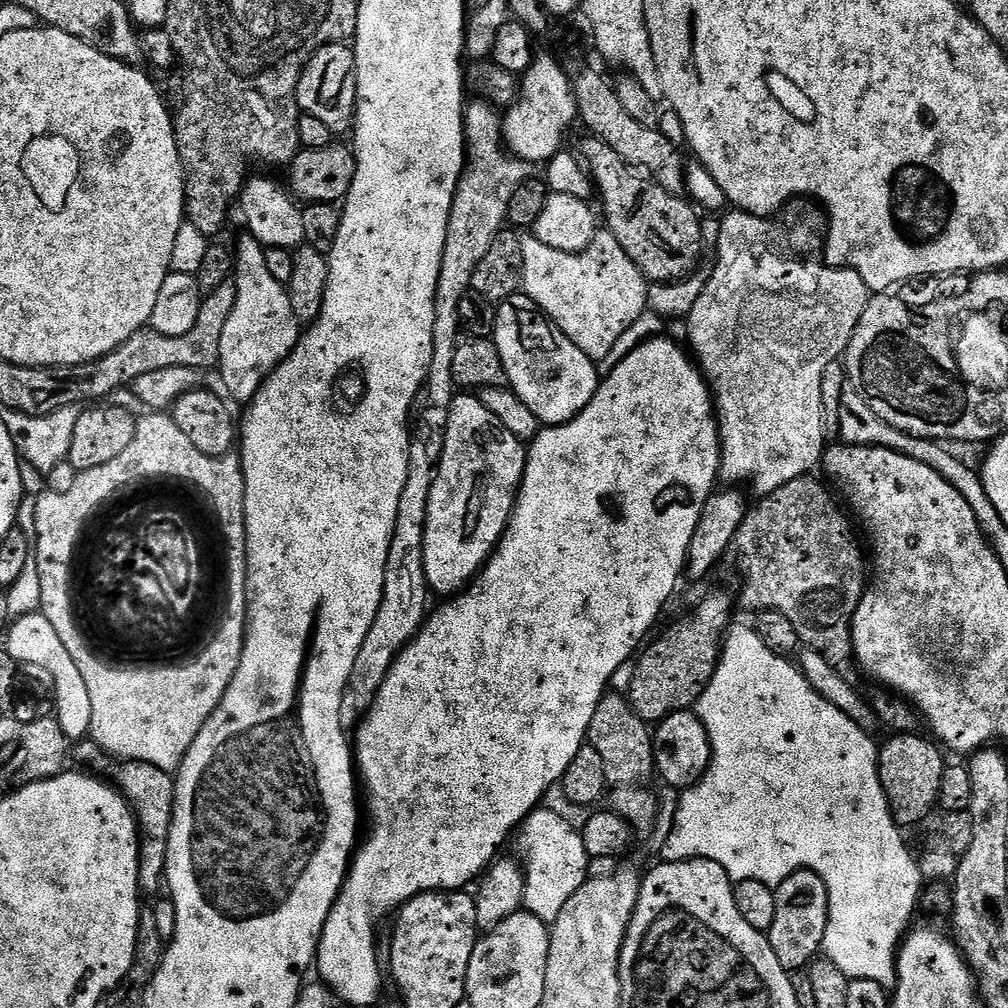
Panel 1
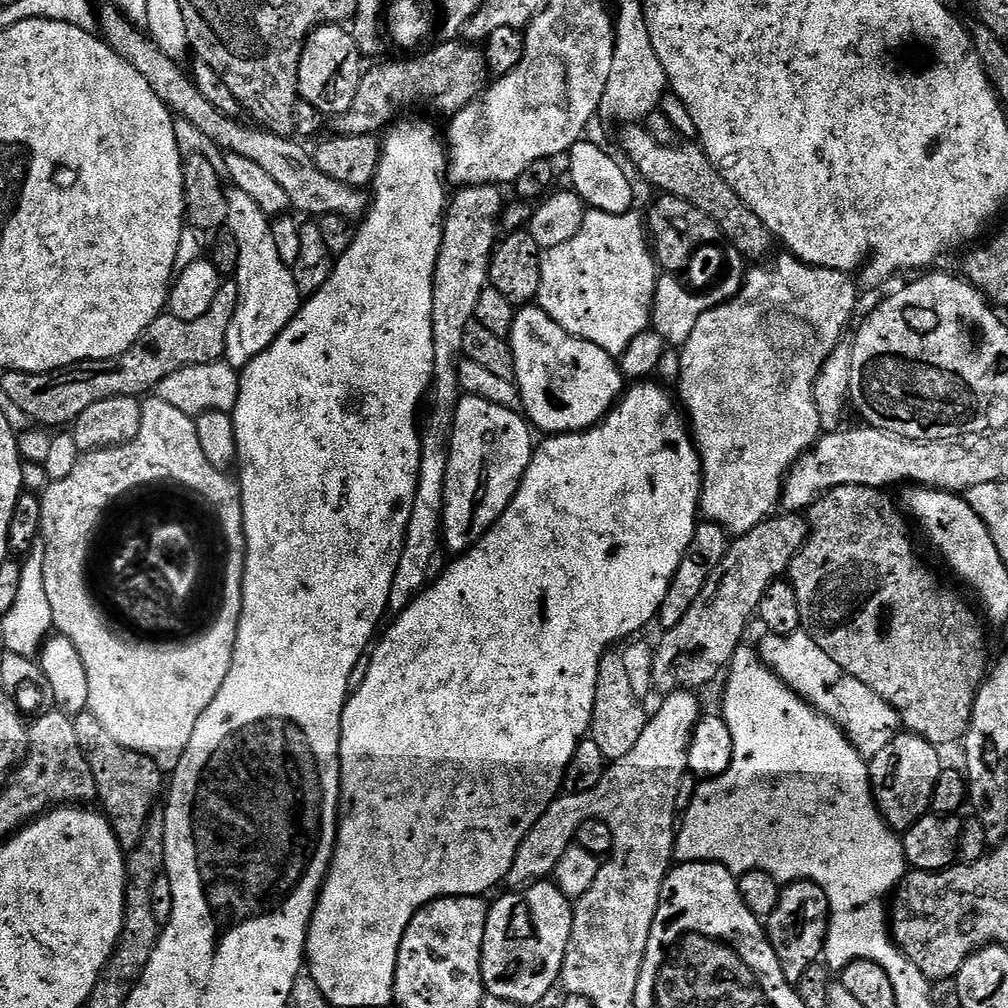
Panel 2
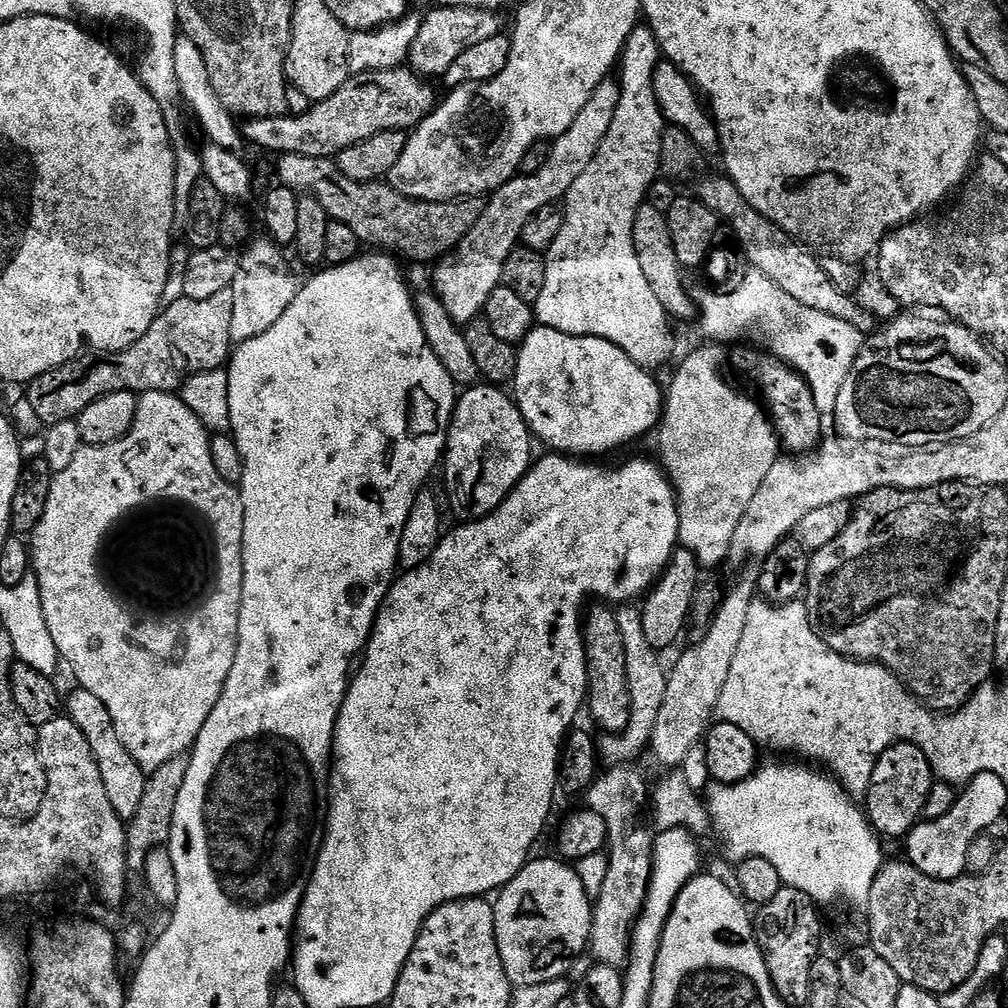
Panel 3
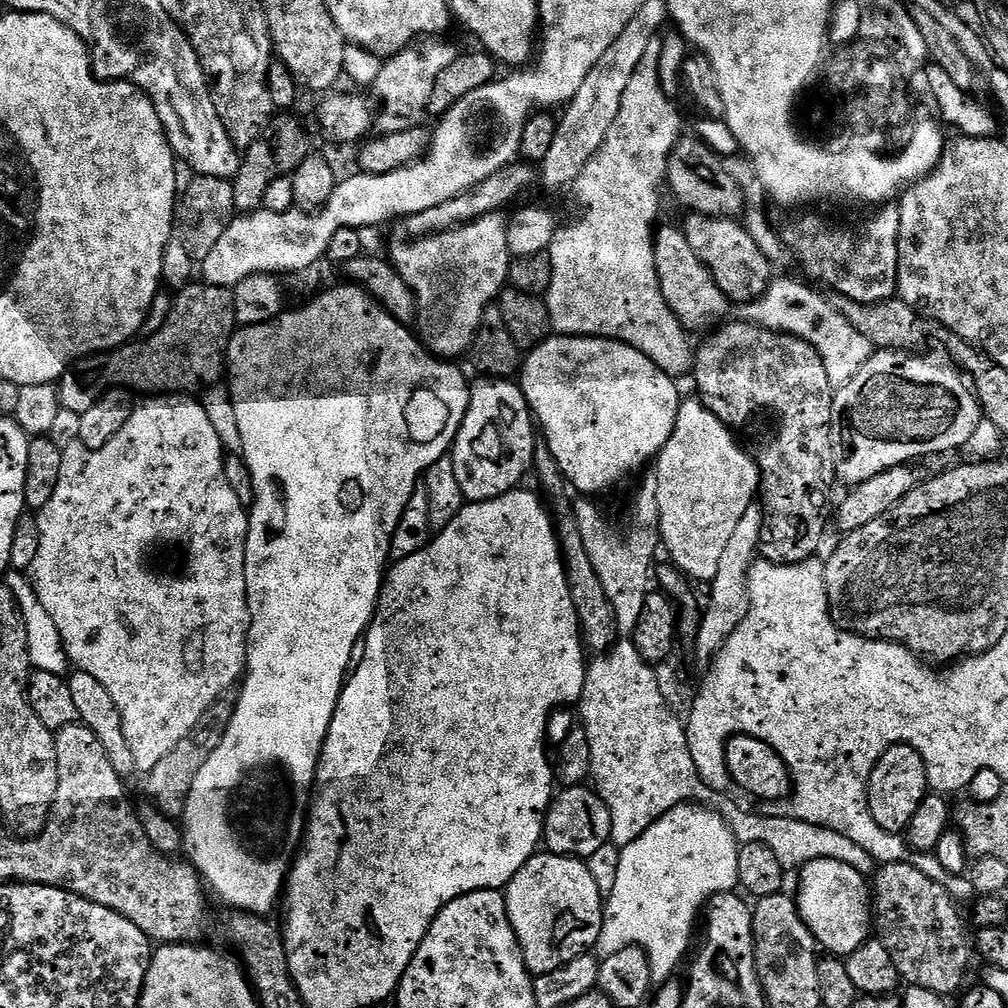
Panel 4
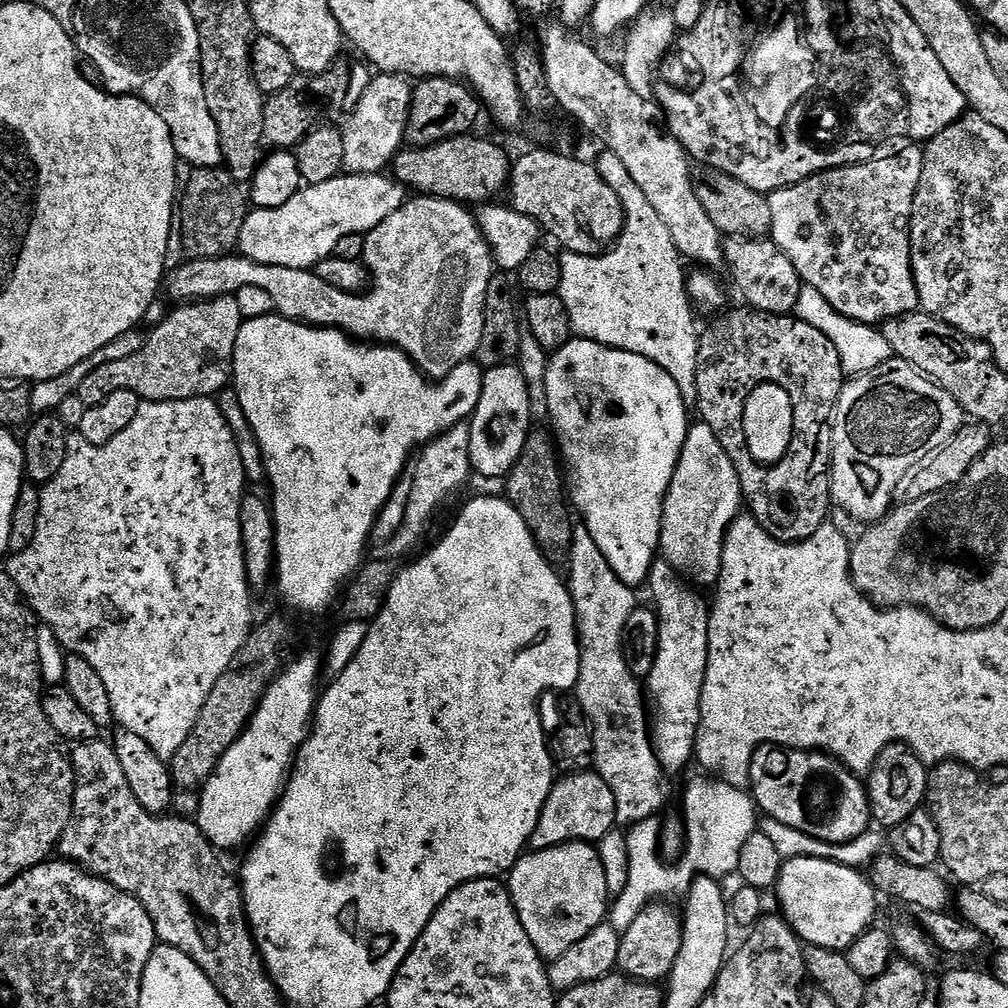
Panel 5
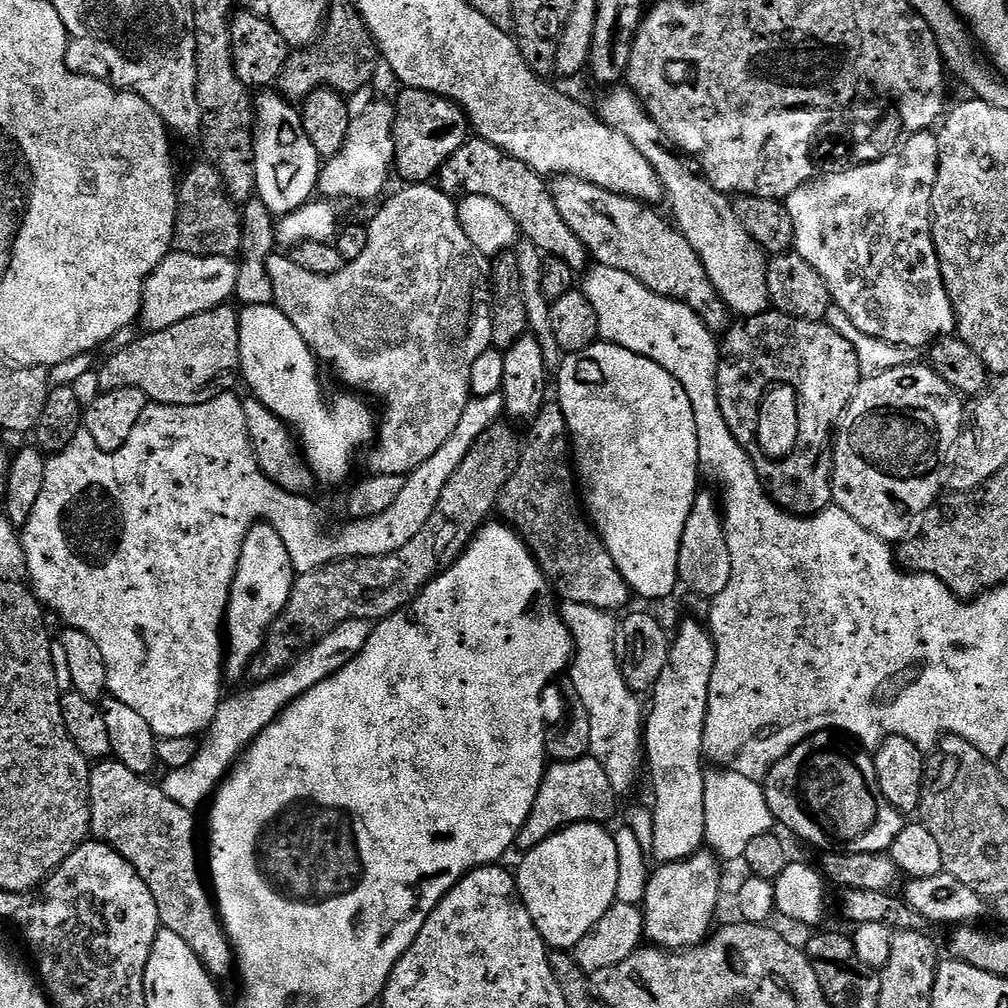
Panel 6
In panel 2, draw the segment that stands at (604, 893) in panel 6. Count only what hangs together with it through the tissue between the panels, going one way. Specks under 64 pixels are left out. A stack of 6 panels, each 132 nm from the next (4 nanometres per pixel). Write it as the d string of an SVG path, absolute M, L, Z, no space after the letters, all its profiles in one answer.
M541 882L539 884L532 884L529 888L522 888L519 890L505 891L505 896L501 900L491 901L488 909L488 917L486 918L486 934L482 942L482 982L484 983L485 993L494 998L502 998L507 1002L516 1003L519 1006L525 1004L540 1004L548 996L548 991L552 987L557 987L560 979L560 971L562 970L562 962L566 956L566 946L570 942L570 930L572 929L572 909L574 907L573 901L568 899L560 892L555 883Z

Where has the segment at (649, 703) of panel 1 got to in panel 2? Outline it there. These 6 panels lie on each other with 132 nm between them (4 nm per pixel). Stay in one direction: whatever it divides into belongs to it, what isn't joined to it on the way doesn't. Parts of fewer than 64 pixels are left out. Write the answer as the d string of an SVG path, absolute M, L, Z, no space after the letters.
M780 515L762 521L729 543L722 562L702 586L702 594L694 598L694 606L686 610L678 626L663 633L660 645L656 644L653 651L653 685L657 693L701 690L727 669L736 649L741 647L748 619L757 615L762 594L787 573L792 559L808 541L809 529L801 515Z

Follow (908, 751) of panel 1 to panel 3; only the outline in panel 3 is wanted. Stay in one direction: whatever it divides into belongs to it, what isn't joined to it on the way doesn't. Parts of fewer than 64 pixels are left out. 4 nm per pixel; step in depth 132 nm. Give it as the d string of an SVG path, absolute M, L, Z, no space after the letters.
M901 742L888 748L876 759L866 797L868 823L881 837L904 838L924 815L926 794L930 794L934 773L924 752L911 742Z

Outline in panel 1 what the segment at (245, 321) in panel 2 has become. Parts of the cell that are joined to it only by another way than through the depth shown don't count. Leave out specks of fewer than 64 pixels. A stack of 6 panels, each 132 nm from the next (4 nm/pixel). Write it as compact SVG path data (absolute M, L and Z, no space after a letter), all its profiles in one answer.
M251 234L234 245L234 279L237 301L222 332L221 354L218 365L220 377L230 386L230 394L241 402L251 402L266 377L296 349L302 335L302 325L290 306L288 289L272 273L268 265L269 253Z

